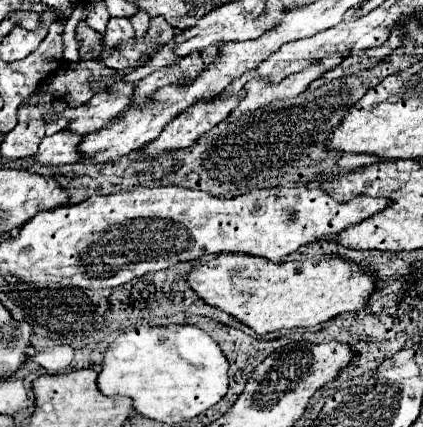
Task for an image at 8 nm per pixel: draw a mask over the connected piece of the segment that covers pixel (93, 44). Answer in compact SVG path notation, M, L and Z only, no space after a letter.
M84 23L78 25L78 41L80 41L80 57L82 59L92 59L92 53L100 53L100 41L102 41L102 35L96 33L94 29L90 29Z

